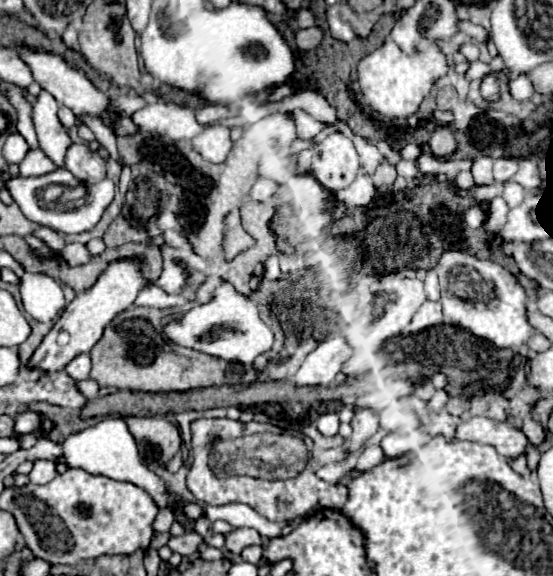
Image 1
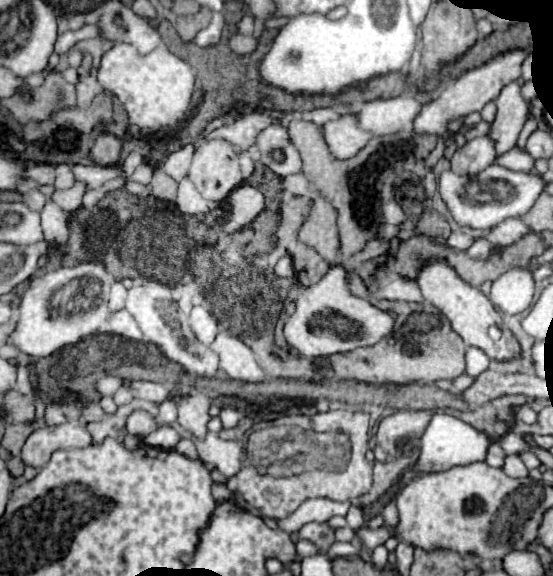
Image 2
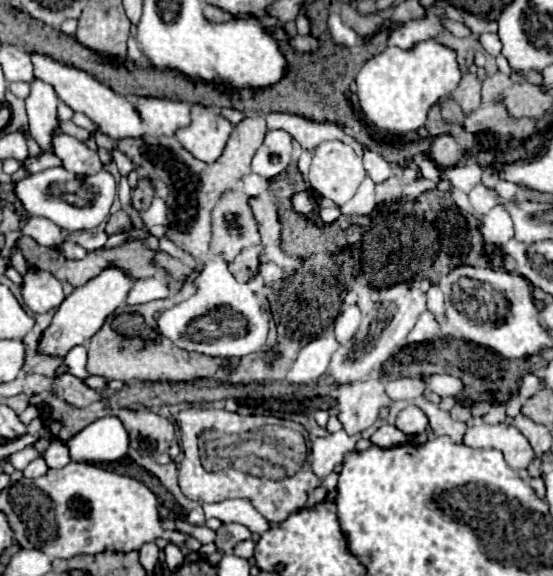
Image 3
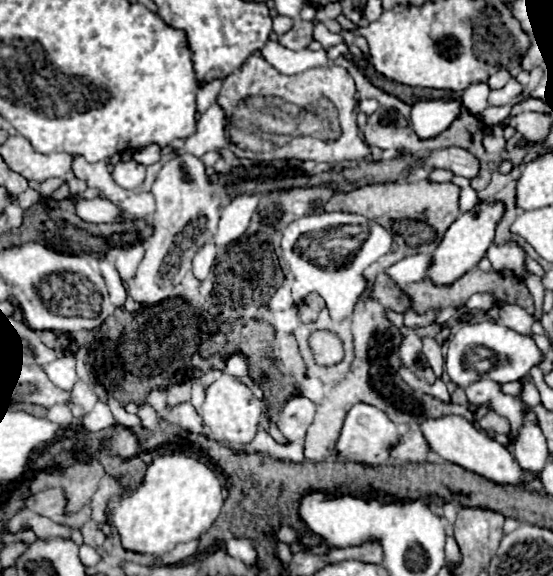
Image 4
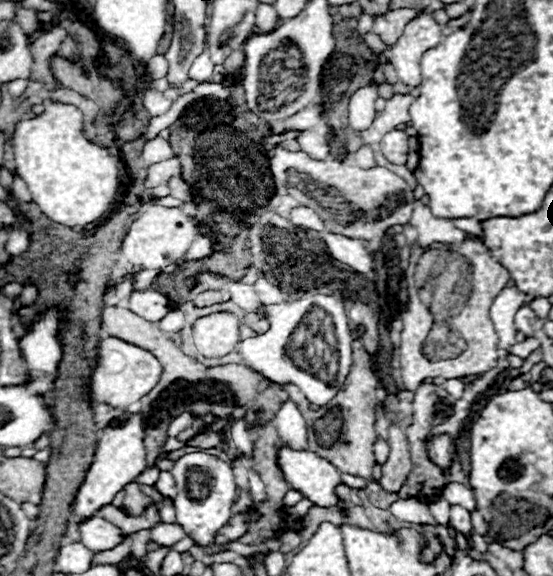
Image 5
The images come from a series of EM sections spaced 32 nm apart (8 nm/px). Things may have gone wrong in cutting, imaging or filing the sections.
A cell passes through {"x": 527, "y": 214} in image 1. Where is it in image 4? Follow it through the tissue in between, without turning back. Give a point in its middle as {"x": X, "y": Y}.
{"x": 29, "y": 383}

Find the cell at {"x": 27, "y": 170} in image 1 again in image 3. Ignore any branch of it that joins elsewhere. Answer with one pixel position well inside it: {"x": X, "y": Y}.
{"x": 48, "y": 160}

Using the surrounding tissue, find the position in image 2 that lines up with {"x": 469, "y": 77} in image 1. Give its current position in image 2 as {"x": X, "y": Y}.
{"x": 80, "y": 83}

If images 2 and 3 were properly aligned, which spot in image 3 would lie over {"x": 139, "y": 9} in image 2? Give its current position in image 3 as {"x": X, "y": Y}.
{"x": 413, "y": 9}

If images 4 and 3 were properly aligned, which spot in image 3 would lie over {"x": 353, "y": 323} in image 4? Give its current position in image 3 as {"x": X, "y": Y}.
{"x": 204, "y": 245}

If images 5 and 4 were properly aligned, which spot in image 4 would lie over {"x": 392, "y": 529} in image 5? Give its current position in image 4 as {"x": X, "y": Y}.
{"x": 512, "y": 163}

